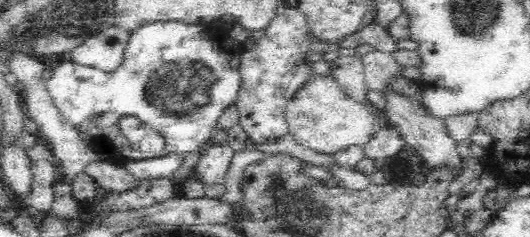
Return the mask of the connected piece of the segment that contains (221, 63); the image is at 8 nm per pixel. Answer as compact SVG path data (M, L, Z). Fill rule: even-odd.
M169 19L165 21L156 21L153 23L146 23L139 26L136 30L130 32L130 38L128 39L128 45L126 46L124 62L119 66L119 70L115 74L108 76L99 70L93 70L85 66L76 64L69 61L66 57L55 58L55 66L49 72L49 76L46 79L46 87L48 88L50 97L53 99L54 105L59 109L59 112L73 125L73 127L79 133L85 133L89 135L91 145L97 149L101 157L108 158L111 161L125 162L125 161L140 161L139 154L135 156L135 152L130 148L129 142L125 139L123 131L121 131L120 122L126 116L133 116L141 123L152 126L154 131L161 135L163 146L163 154L179 153L188 154L192 152L203 152L208 148L209 144L213 142L214 134L217 130L217 125L220 120L220 116L230 106L236 106L238 94L240 93L241 83L243 78L241 77L241 58L245 52L244 43L239 40L233 40L230 38L228 32L223 28L213 24L203 23L185 23L180 20Z

